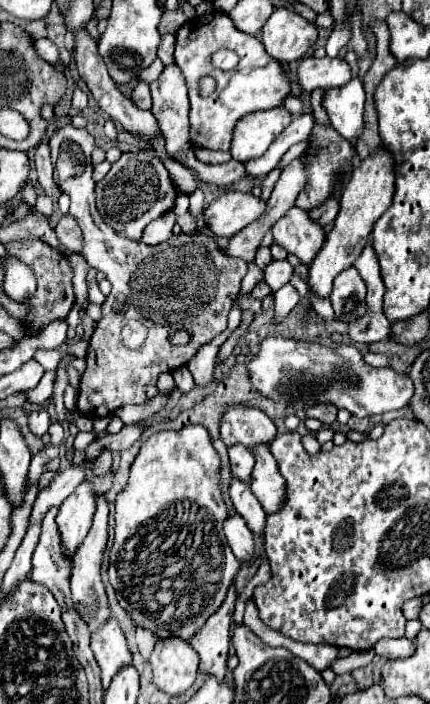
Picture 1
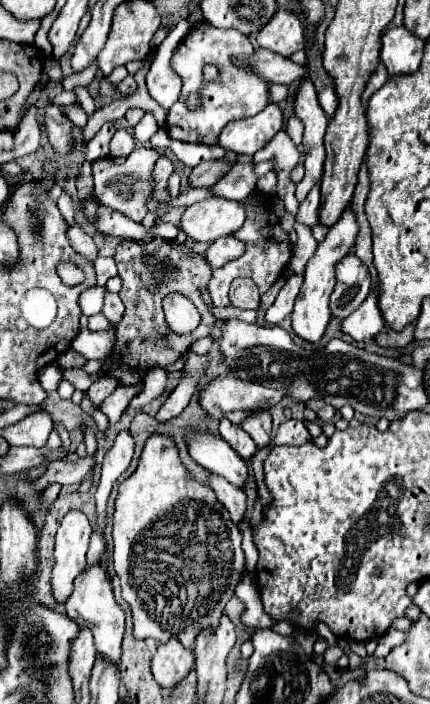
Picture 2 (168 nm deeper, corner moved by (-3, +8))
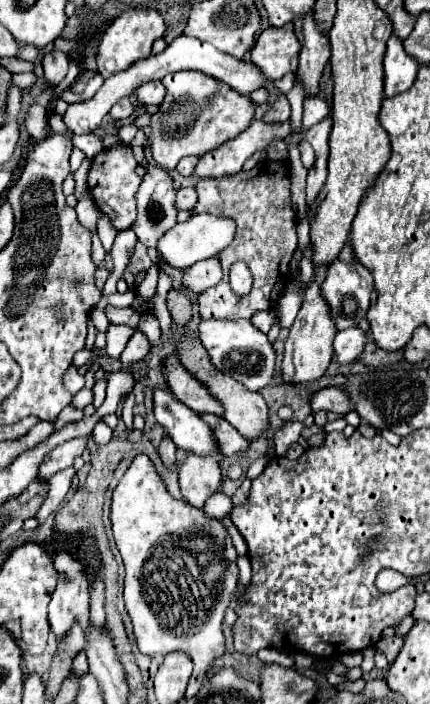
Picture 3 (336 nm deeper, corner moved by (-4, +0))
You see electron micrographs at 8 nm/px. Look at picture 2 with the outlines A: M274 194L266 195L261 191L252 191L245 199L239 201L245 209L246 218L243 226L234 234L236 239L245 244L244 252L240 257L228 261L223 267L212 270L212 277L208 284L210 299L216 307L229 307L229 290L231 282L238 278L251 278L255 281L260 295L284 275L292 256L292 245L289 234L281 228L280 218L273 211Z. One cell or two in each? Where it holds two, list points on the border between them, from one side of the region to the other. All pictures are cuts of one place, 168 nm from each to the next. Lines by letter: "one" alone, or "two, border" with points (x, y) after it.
A: one

